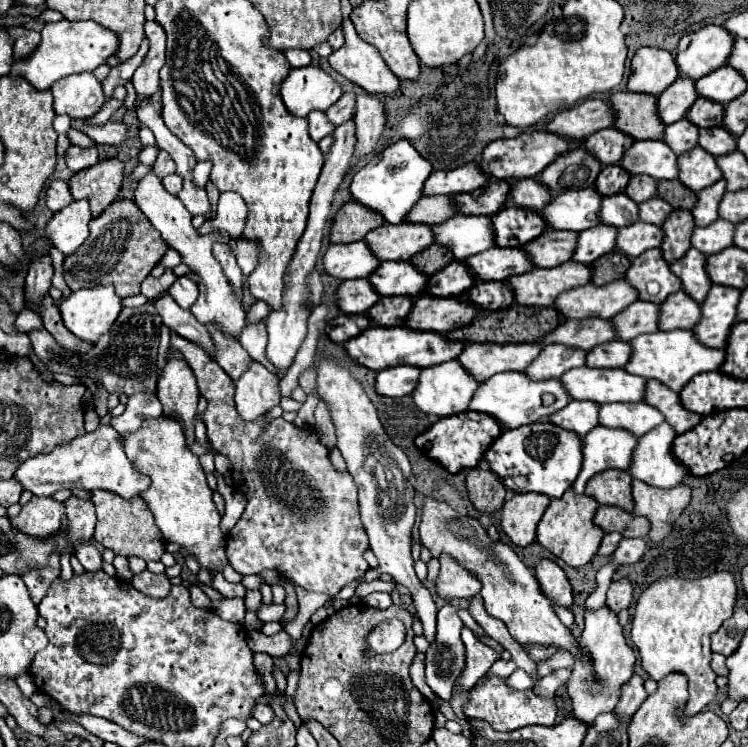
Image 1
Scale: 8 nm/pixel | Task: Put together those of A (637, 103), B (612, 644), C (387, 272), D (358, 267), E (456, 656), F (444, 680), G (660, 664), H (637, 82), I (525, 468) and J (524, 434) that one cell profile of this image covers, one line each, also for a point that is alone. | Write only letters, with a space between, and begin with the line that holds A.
A
B
C
D
E F
G
H
I J

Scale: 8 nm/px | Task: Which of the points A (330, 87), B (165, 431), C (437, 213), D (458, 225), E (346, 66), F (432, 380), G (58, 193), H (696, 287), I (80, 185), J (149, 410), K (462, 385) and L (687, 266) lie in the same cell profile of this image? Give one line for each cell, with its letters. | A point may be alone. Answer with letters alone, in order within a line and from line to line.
A
B
C
D
E
F K
G
H L
I
J

